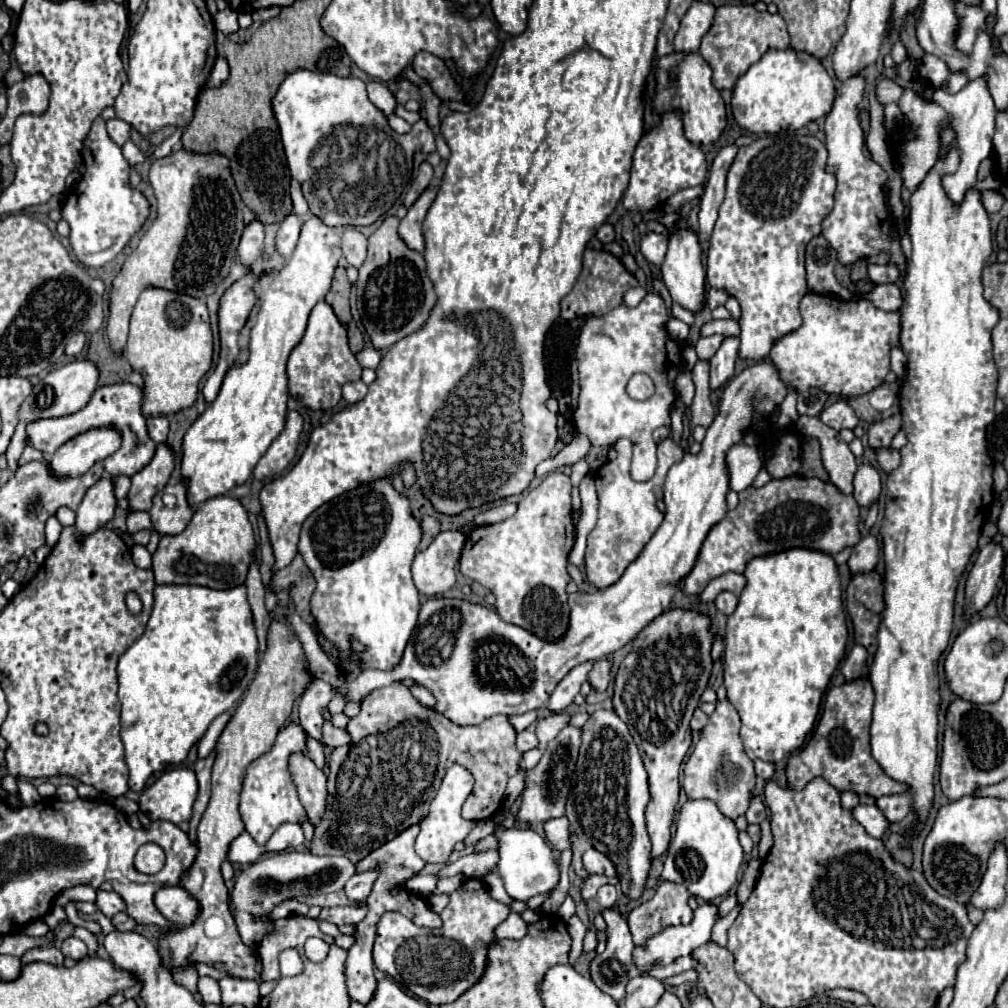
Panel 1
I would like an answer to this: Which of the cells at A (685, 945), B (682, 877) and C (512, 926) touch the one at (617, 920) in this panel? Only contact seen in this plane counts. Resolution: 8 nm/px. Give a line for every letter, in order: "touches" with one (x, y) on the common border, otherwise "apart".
A: touches (632, 954)
B: apart
C: apart

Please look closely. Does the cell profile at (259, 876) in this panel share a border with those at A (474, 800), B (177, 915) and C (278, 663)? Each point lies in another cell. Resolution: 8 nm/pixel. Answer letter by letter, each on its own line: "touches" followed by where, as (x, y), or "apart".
A: touches (330, 855)
B: apart
C: touches (239, 936)

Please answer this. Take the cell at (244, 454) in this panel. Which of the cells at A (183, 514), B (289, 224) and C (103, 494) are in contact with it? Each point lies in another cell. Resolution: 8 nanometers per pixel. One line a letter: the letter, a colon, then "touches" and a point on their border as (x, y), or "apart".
A: touches (186, 492)
B: touches (297, 240)
C: apart

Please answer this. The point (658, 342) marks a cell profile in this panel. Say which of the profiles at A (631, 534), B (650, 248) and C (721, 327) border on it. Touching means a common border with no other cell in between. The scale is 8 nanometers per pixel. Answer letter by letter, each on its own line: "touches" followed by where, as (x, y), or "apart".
A: touches (631, 460)
B: apart
C: apart

